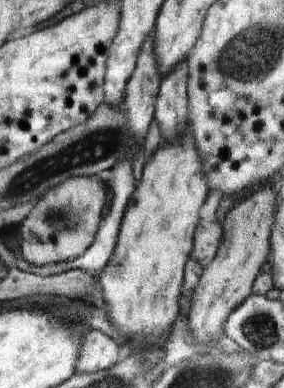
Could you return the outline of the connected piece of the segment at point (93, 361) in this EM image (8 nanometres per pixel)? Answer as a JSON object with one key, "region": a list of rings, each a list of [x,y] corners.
{"region":[[[87,329],[83,337],[83,349],[79,357],[80,372],[102,371],[118,361],[119,343],[100,330]]]}

